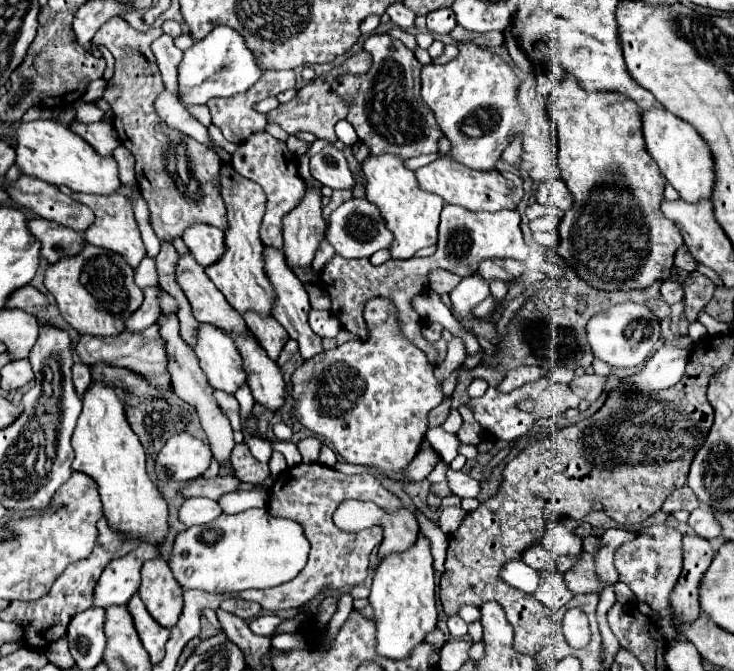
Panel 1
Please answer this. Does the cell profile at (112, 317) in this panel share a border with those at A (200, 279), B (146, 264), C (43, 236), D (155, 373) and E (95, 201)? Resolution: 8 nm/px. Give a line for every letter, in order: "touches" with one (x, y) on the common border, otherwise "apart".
A: apart
B: touches (134, 282)
C: touches (68, 255)
D: touches (101, 335)
E: touches (113, 251)

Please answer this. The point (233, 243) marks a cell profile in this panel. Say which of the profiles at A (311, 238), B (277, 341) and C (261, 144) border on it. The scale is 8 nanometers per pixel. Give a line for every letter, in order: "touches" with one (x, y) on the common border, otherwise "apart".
A: apart
B: touches (255, 310)
C: touches (264, 194)

